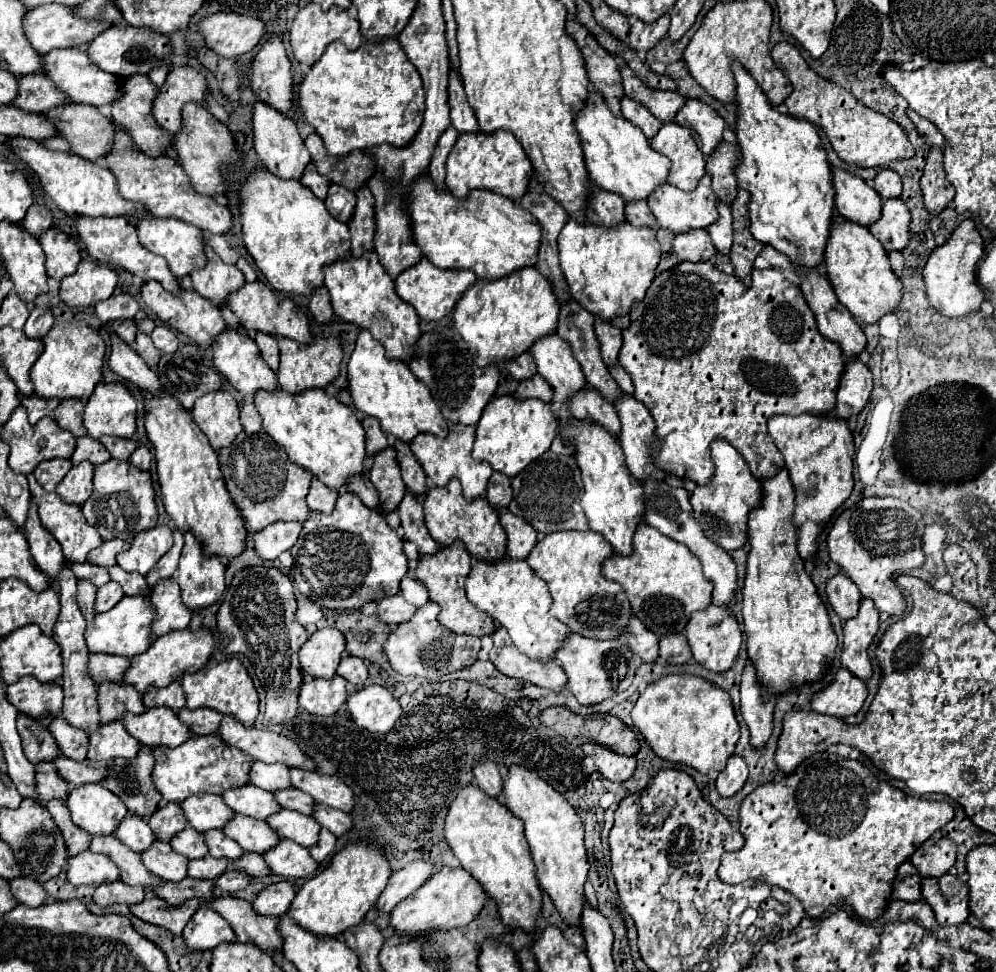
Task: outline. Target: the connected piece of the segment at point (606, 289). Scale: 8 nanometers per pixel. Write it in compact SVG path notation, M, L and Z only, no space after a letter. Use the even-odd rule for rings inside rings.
M590 184L586 218L588 222L604 226L580 224L574 218L568 218L558 236L560 268L568 282L570 296L588 312L612 320L614 316L628 314L632 302L644 298L656 274L652 270L656 270L660 260L660 244L656 240L656 230L648 226L632 226L624 220L624 200L618 198L616 192L602 190L596 184ZM614 222L620 224L614 226Z

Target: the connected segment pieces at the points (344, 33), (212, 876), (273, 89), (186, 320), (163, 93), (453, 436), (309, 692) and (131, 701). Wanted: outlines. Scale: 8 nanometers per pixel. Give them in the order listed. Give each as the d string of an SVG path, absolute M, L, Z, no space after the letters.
M306 4L304 8L298 10L294 22L292 22L292 30L290 30L290 44L292 44L292 52L294 52L294 58L298 62L304 62L308 66L312 66L320 56L322 52L326 50L326 46L334 40L340 40L344 42L350 50L356 50L360 44L362 44L362 34L360 34L360 24L358 20L350 18L346 10L338 8L338 6L332 6L330 10L322 10L318 4Z
M204 856L198 860L188 862L188 876L192 878L206 878L206 880L216 880L228 866L226 858L214 858L214 856Z
M272 36L264 42L254 56L250 84L260 102L266 102L280 112L288 112L292 102L292 74L280 36Z
M150 280L142 284L142 300L146 302L146 306L162 320L166 322L170 328L186 334L188 338L192 338L196 344L200 346L210 346L210 342L214 340L214 336L218 336L224 328L226 322L220 316L220 310L204 296L200 296L196 290L188 290L188 288L180 288L178 292L166 292L158 282Z
M172 66L166 76L166 82L158 88L158 94L152 102L152 116L154 120L170 130L176 132L180 126L180 110L186 102L204 102L206 82L202 74L190 66Z
M458 424L458 426L450 428L446 438L440 438L440 436L434 436L434 434L418 434L414 438L414 442L410 442L410 450L414 452L414 456L422 464L422 468L424 468L426 476L432 480L432 484L444 486L450 478L458 478L462 482L464 496L468 500L484 496L486 482L488 482L488 478L492 474L492 468L488 466L488 462L476 460L470 454L472 444L474 444L474 430L476 430L476 426Z
M338 674L330 680L324 678L308 678L302 682L298 704L310 714L316 716L330 716L338 712L338 708L346 702L346 680Z
M100 682L96 684L100 722L110 722L122 718L124 712L142 714L146 710L140 692L132 684L122 682Z

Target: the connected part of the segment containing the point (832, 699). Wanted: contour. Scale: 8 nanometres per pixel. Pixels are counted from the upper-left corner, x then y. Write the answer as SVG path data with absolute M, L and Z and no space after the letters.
M840 668L836 672L834 680L812 696L810 706L814 712L844 718L844 716L856 714L862 708L866 694L868 694L866 684L860 678L856 678L854 674L850 674L846 668Z

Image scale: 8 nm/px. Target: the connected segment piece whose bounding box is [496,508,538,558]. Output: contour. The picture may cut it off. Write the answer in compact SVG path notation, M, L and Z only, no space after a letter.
M496 508L500 516L500 524L508 536L508 556L510 558L526 558L534 548L538 532L522 518L514 516L508 508Z

